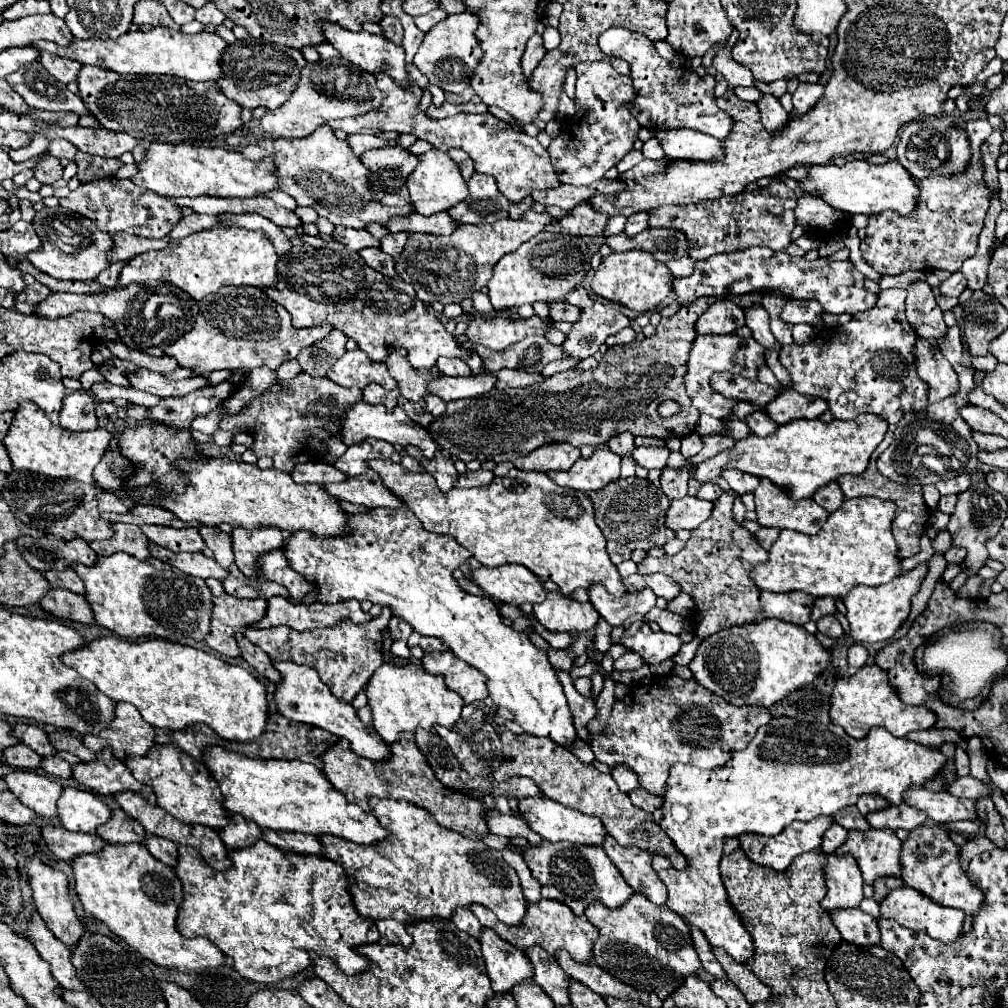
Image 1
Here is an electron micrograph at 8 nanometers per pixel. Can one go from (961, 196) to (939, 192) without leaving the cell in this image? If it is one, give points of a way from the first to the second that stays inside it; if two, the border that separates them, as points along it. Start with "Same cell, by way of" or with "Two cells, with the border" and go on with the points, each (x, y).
Same cell, by way of (940, 195)

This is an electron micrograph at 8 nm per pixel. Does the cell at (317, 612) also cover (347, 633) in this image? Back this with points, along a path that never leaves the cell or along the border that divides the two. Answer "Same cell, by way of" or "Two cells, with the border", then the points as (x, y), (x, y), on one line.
Two cells, with the border (265, 628), (285, 625), (293, 630), (304, 632), (312, 629), (335, 627), (337, 624), (347, 620), (356, 625), (363, 625), (371, 621), (371, 619)

